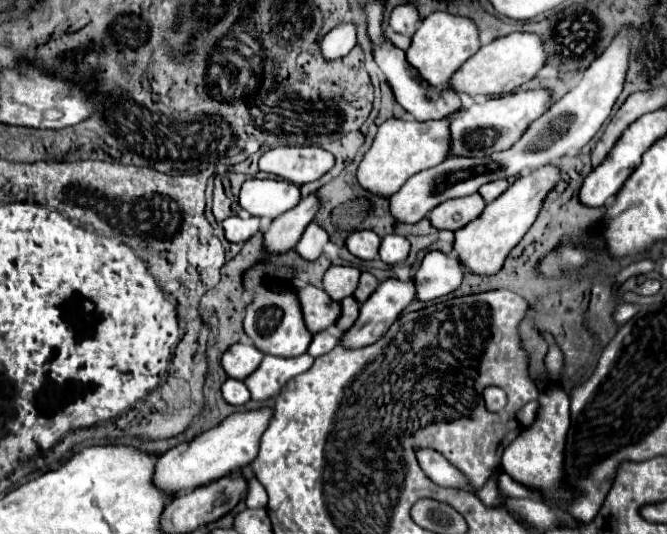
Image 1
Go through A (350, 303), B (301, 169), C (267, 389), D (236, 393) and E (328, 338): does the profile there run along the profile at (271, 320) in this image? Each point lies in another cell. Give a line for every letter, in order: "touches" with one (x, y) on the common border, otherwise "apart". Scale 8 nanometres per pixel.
A: apart
B: apart
C: touches (283, 356)
D: apart
E: touches (310, 343)

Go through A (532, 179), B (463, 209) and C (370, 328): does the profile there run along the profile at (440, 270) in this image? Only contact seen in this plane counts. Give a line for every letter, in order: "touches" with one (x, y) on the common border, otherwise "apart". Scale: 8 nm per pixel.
A: touches (460, 261)
B: apart
C: touches (416, 287)

